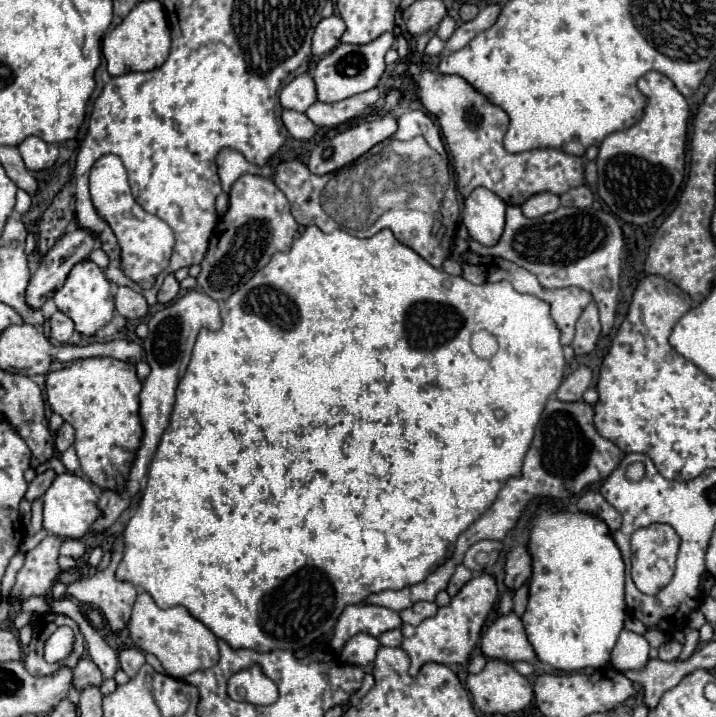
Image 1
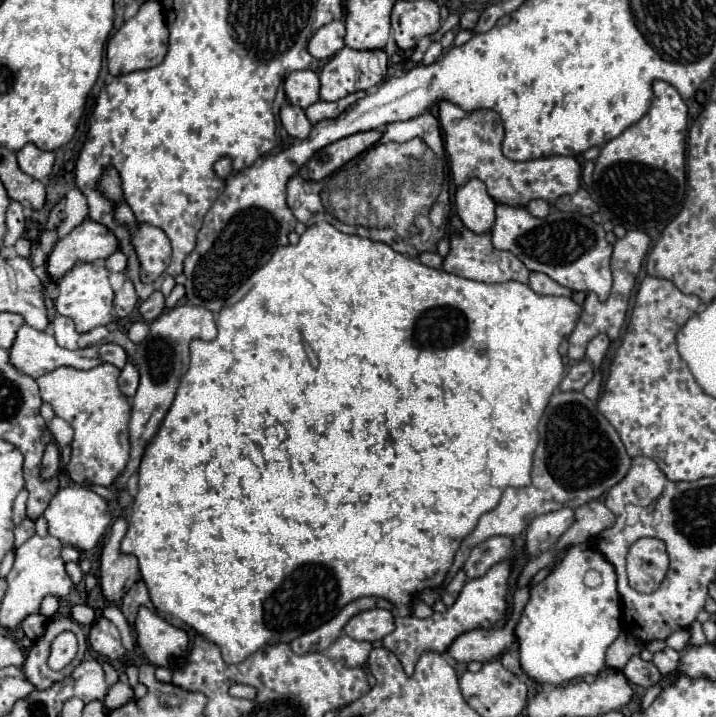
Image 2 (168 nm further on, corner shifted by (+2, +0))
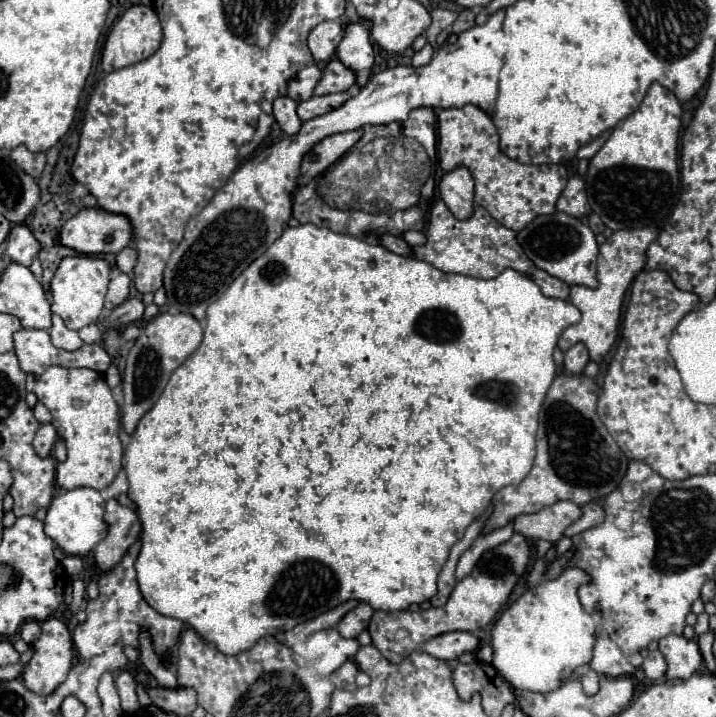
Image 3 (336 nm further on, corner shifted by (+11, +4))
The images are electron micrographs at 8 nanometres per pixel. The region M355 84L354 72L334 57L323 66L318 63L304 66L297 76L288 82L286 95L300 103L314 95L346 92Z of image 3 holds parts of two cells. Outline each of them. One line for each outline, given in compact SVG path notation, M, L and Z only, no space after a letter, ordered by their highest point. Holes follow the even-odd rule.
M337 57L323 64L323 76L314 90L314 95L325 96L338 92L346 92L355 85L353 71L341 64Z
M318 63L304 66L297 76L288 82L286 95L297 103L309 100L314 96L314 90L323 76L322 69L323 66Z

